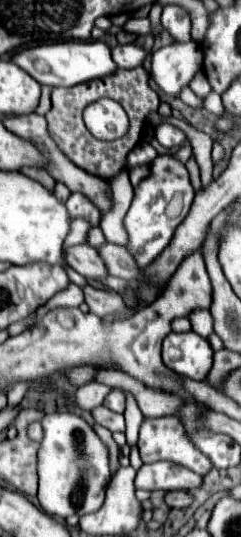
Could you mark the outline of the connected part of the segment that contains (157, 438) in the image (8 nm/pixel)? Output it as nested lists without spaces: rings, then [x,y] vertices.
[[[178,417],[144,419],[140,427],[138,451],[144,463],[172,461],[198,475],[206,475],[214,467],[212,461],[190,441],[186,427]]]

